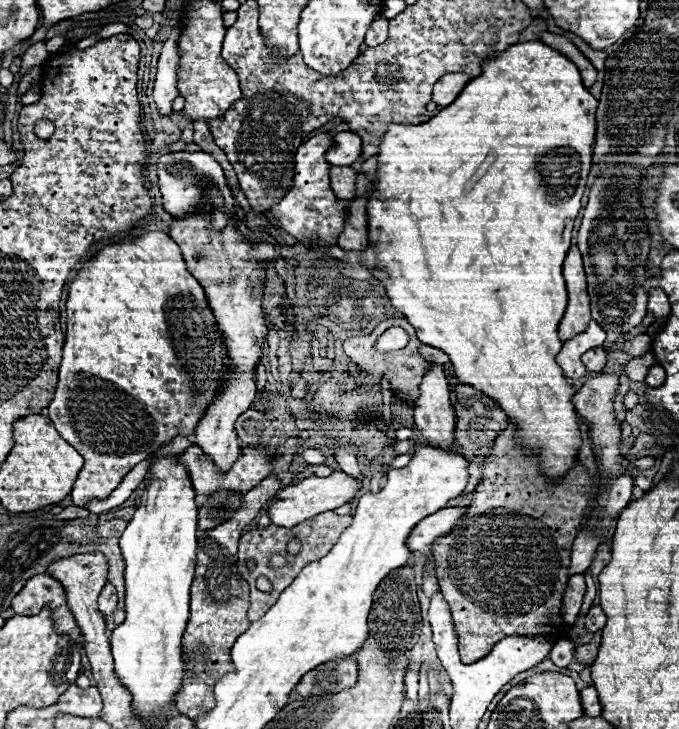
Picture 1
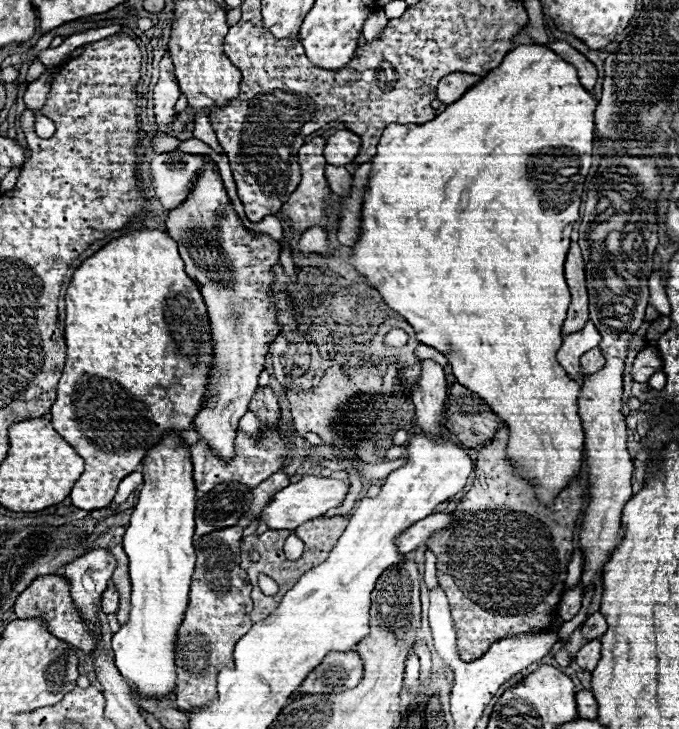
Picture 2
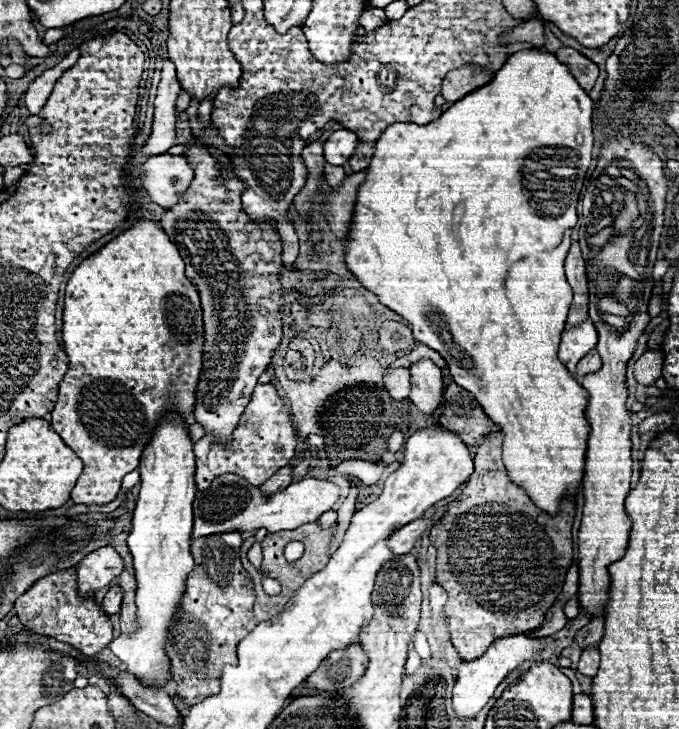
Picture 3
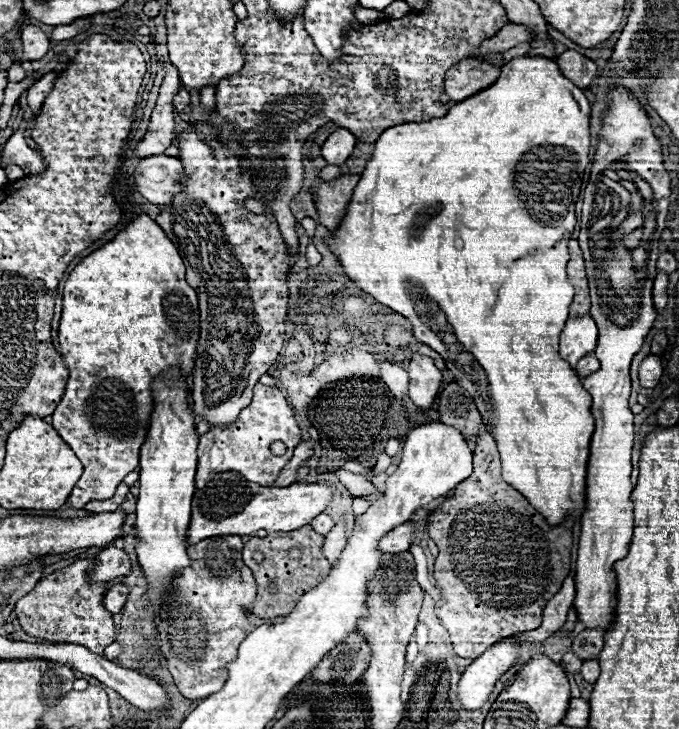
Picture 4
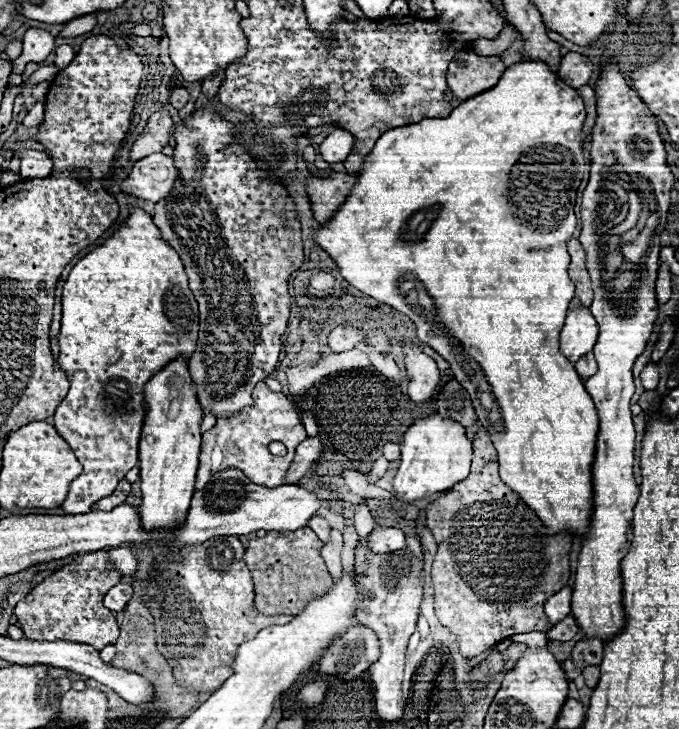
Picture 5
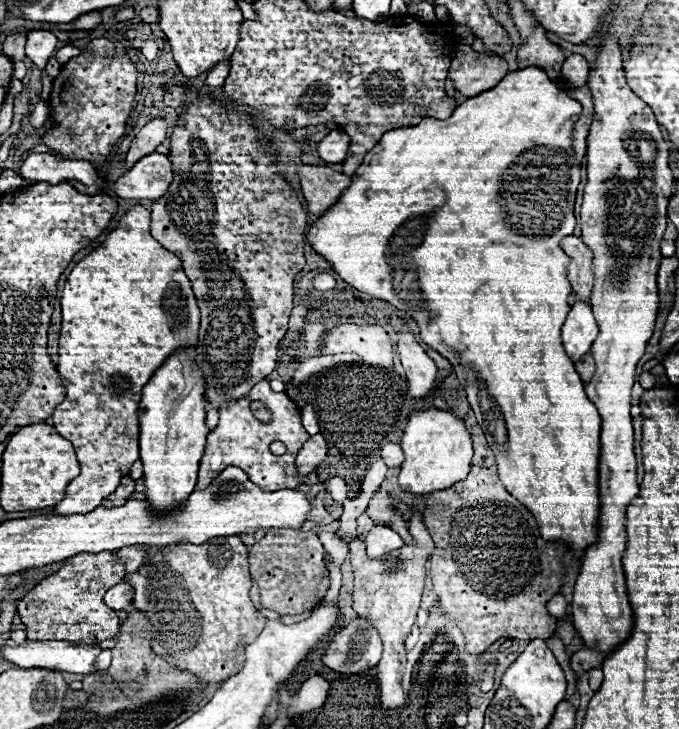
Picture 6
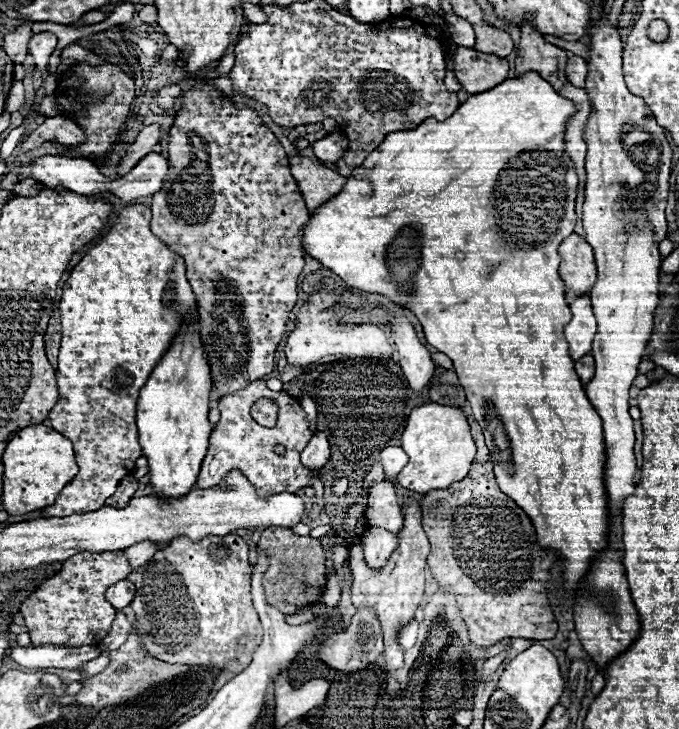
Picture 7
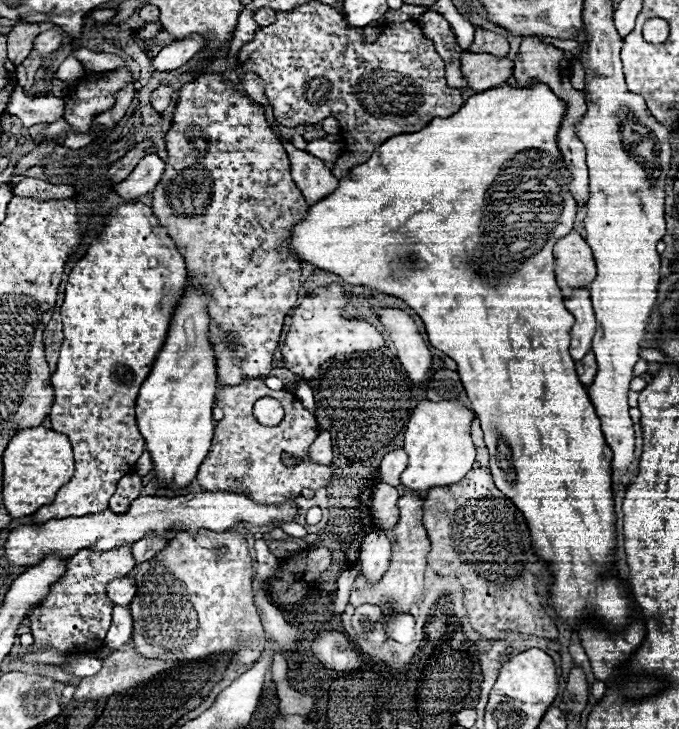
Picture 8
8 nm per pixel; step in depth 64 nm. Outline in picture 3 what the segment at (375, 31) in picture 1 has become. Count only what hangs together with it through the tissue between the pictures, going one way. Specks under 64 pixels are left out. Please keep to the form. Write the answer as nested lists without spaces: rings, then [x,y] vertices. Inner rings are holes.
[[[368,8],[366,12],[362,12],[360,16],[360,26],[364,28],[364,32],[374,32],[376,28],[380,28],[382,24],[386,24],[386,16],[384,16],[384,10],[378,10],[378,8]]]

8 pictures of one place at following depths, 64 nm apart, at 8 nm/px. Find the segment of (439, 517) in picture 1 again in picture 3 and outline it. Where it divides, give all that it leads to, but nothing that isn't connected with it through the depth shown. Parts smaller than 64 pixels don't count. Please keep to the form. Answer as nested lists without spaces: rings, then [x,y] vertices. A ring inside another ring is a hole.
[[[420,518],[414,520],[412,524],[406,524],[404,528],[396,530],[390,538],[388,538],[388,546],[394,554],[408,554],[416,542],[426,534],[426,530],[432,530],[440,520],[436,518]]]

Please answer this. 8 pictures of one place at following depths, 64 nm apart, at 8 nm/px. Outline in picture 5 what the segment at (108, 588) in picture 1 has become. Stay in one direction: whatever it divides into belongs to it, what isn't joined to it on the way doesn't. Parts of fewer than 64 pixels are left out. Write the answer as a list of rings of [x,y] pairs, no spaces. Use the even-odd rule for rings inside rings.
[[[120,582],[112,590],[108,590],[108,594],[104,596],[104,606],[110,608],[112,612],[120,612],[126,608],[130,596],[132,596],[132,586],[126,582]]]

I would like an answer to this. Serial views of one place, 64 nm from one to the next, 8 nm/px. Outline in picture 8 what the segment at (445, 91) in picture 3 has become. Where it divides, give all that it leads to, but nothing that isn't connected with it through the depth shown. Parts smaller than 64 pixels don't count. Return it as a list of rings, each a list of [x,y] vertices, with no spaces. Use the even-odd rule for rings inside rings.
[[[468,50],[460,56],[462,76],[474,92],[484,92],[500,86],[512,76],[512,62],[508,58],[498,58],[492,54],[472,54]]]

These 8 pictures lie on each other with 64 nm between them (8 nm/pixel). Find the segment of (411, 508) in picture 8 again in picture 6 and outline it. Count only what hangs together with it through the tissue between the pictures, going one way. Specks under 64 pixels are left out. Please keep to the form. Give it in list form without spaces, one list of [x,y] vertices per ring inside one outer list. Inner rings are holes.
[[[420,514],[410,516],[408,530],[414,538],[412,546],[402,546],[400,550],[384,554],[382,558],[376,560],[368,558],[362,540],[350,542],[350,556],[354,568],[354,610],[360,618],[366,618],[370,624],[376,626],[384,644],[382,660],[376,664],[376,678],[380,684],[380,708],[386,712],[394,712],[402,708],[406,702],[406,696],[400,686],[404,664],[406,664],[404,640],[408,638],[412,626],[416,624],[416,612],[420,608],[420,596],[422,596],[424,576],[426,576],[424,566],[428,554],[434,550],[432,536],[426,530]]]

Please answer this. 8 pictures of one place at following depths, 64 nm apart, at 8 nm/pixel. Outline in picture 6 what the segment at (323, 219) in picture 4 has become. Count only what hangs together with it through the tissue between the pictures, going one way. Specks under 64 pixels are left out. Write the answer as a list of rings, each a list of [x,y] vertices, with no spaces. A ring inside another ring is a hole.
[[[308,164],[298,168],[298,176],[302,182],[304,198],[308,202],[308,212],[314,216],[322,216],[324,210],[330,210],[330,206],[334,206],[342,192],[352,184],[350,176]]]

